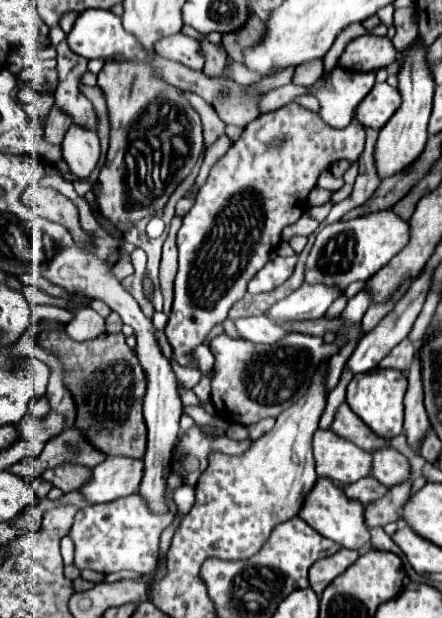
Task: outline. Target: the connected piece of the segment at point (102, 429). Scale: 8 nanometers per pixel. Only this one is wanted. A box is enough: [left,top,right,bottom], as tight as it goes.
[36,332,146,458]

